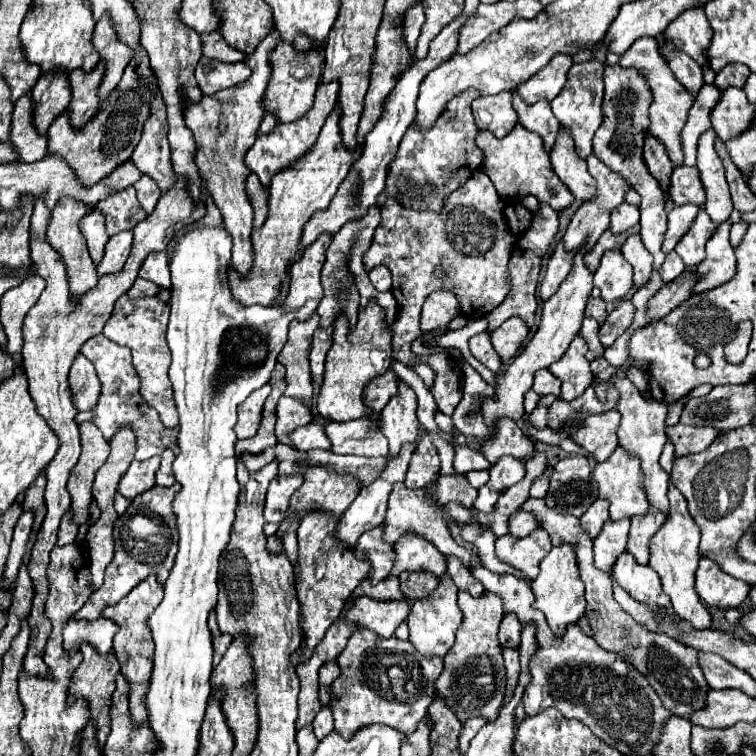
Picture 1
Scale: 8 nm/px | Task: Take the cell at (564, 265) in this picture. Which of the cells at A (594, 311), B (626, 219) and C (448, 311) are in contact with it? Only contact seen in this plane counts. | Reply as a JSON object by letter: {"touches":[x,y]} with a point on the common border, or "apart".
{"A":"apart","B":"apart","C":"apart"}

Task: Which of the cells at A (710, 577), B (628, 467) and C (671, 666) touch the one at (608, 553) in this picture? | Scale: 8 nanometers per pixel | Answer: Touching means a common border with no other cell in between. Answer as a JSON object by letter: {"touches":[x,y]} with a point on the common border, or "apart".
{"A":"apart","B":{"touches":[619,519]},"C":{"touches":[593,559]}}

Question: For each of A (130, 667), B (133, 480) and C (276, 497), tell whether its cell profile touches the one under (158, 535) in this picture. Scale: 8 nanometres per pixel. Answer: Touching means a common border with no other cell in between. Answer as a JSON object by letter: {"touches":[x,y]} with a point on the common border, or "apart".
{"A":{"touches":[131,590]},"B":{"touches":[143,492]},"C":"apart"}

